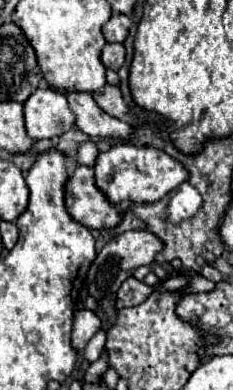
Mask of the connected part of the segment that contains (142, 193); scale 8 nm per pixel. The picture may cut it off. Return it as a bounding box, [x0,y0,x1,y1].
[95,145,187,205]

